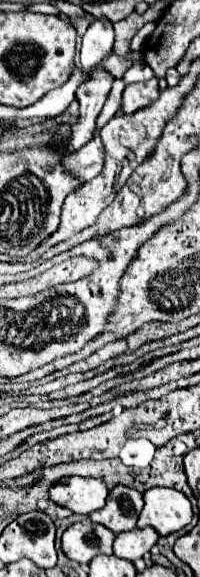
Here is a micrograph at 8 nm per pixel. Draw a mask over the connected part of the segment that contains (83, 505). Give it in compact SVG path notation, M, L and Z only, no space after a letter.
M62 479L62 483L50 487L50 499L62 507L68 507L74 513L90 515L106 505L108 487L102 479Z

